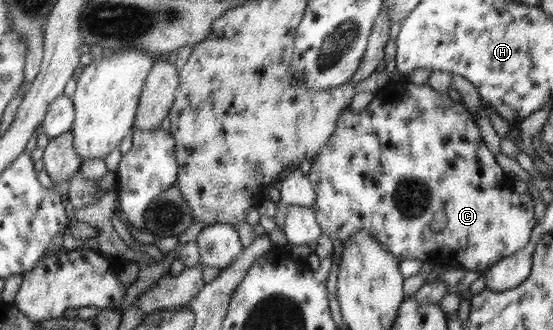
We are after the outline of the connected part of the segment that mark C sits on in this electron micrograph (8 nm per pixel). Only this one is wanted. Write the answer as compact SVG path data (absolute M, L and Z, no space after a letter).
M408 81L394 84L393 86L379 92L375 95L371 103L359 114L353 113L349 108L342 111L341 117L335 126L334 134L331 135L327 146L319 152L317 157L312 159L311 170L308 178L313 182L316 192L316 199L312 209L315 211L317 222L321 225L322 232L335 236L343 245L343 242L349 241L351 235L355 235L358 230L364 230L369 237L377 239L383 247L387 247L387 251L395 255L395 258L401 262L402 260L420 260L439 265L441 261L453 260L459 262L458 267L473 271L486 271L503 258L511 257L520 249L523 249L533 237L534 225L536 224L533 215L534 201L531 199L529 192L527 194L519 194L513 188L513 180L505 176L505 172L501 166L497 164L494 152L485 146L482 140L482 132L479 131L477 120L470 113L469 108L462 103L453 102L447 93L439 94L433 88L429 88L428 83L425 85L416 85Z

